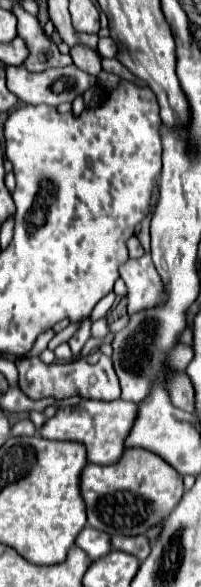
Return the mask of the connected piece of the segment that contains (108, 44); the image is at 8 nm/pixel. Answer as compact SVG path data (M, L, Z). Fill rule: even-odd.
M99 38L99 44L97 44L97 52L103 56L103 58L113 58L117 54L117 46L111 38Z

